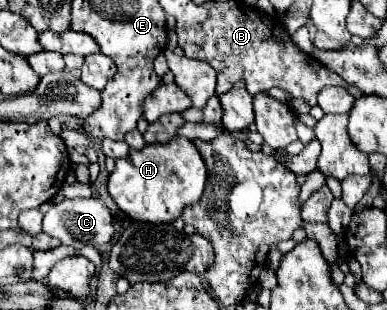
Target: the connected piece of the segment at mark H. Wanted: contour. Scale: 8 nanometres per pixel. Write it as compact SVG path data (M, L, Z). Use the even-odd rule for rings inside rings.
M175 136L167 144L147 144L143 150L129 150L129 156L115 162L115 170L109 176L109 194L117 202L117 206L137 222L151 222L151 224L167 224L173 222L183 214L183 208L195 204L205 188L207 168L195 144L187 138Z

